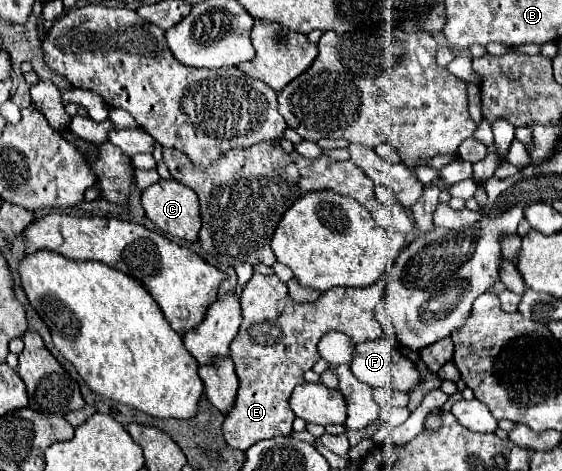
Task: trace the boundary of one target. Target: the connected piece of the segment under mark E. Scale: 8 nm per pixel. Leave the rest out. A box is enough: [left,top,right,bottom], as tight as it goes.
[223,273,387,451]

